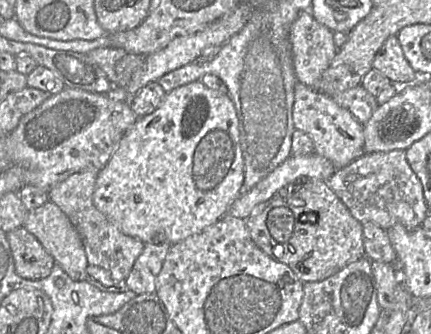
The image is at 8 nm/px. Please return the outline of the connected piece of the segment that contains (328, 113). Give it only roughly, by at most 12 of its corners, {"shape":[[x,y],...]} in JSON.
{"shape":[[298,81],[295,129],[336,170],[365,154],[364,125]]}

